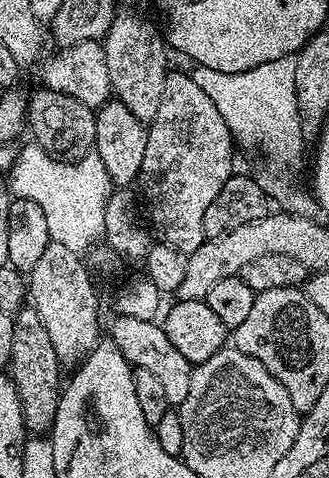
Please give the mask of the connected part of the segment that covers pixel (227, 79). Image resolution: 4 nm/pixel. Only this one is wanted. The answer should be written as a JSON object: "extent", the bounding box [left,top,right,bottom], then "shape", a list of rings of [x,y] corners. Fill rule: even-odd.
{"extent":[191,54,307,166],"shape":[[[292,54],[287,56],[279,56],[279,60],[267,60],[267,64],[259,64],[255,68],[251,68],[247,72],[215,72],[206,66],[194,65],[191,70],[191,77],[195,80],[195,84],[199,84],[199,88],[203,88],[203,93],[211,100],[211,104],[215,104],[215,108],[219,108],[219,116],[223,116],[223,120],[227,120],[227,128],[233,134],[234,143],[238,147],[241,146],[258,146],[261,150],[266,150],[275,161],[281,166],[293,166],[301,158],[301,149],[307,146],[307,140],[301,135],[301,125],[299,124],[299,100],[295,96],[295,57]]]}

